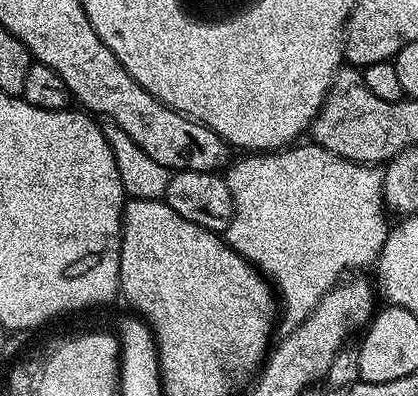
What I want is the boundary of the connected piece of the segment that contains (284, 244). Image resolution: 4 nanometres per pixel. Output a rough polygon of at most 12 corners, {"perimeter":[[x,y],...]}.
{"perimeter":[[320,143],[227,172],[289,330],[387,233],[382,169]]}

